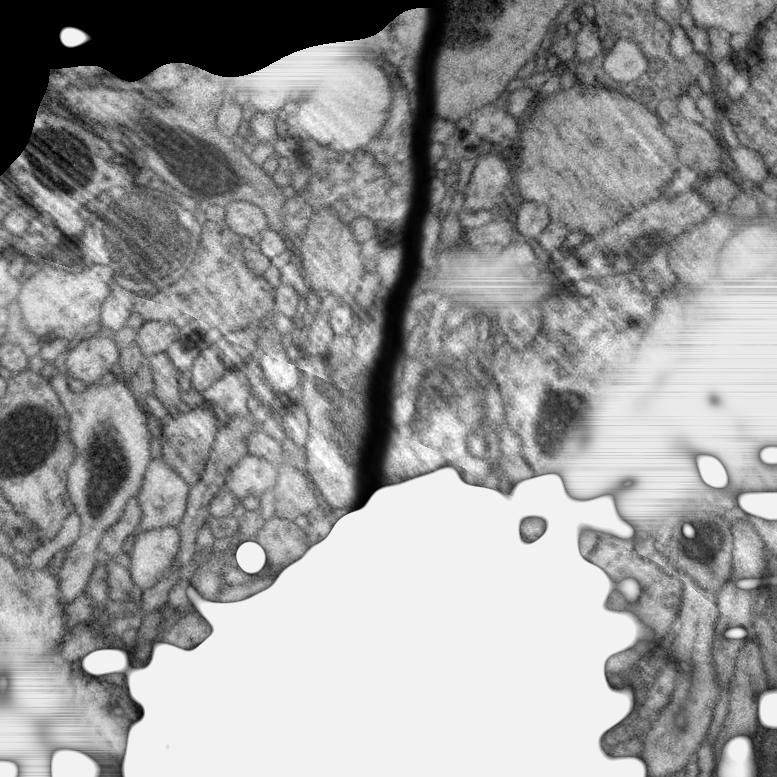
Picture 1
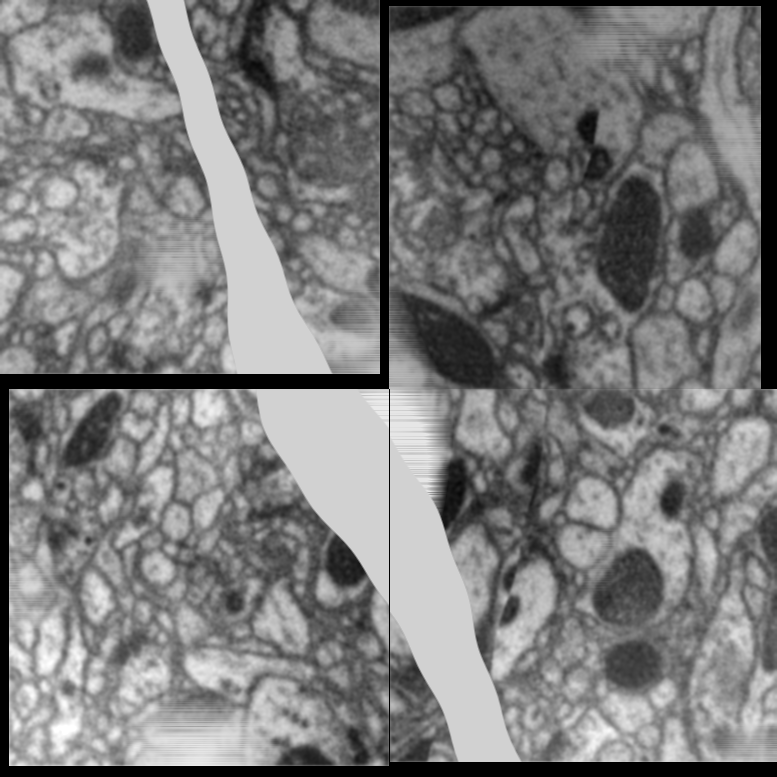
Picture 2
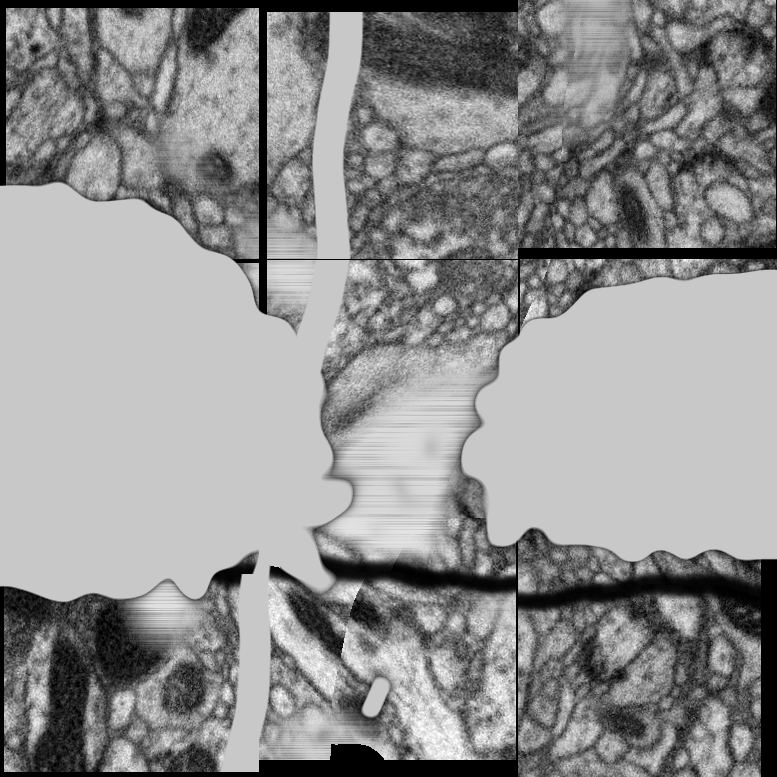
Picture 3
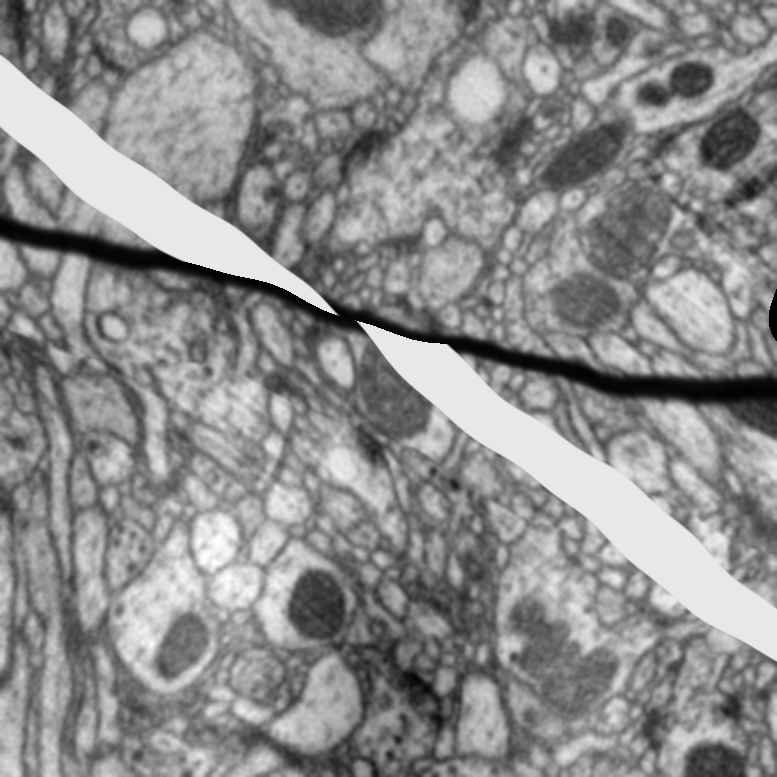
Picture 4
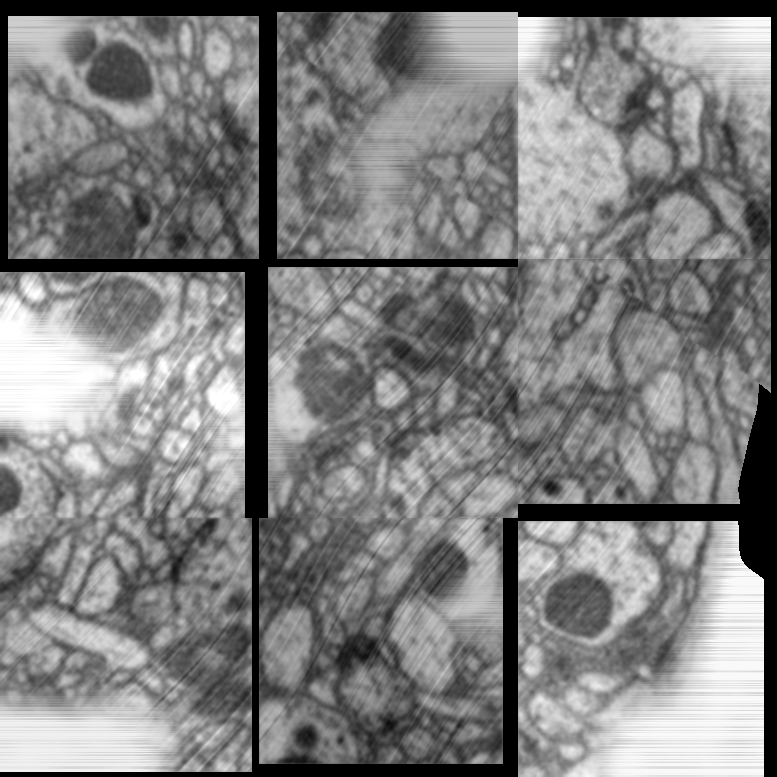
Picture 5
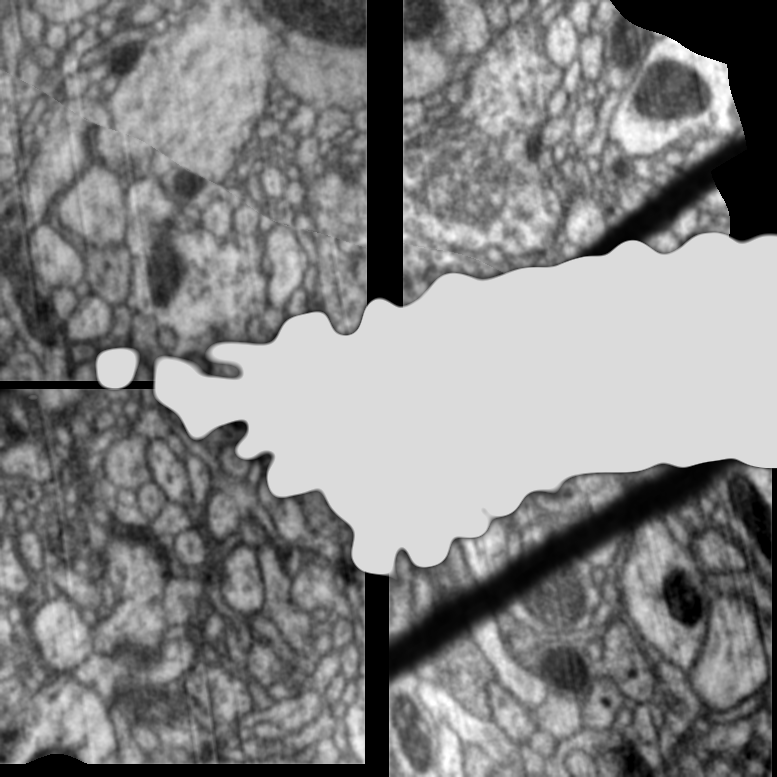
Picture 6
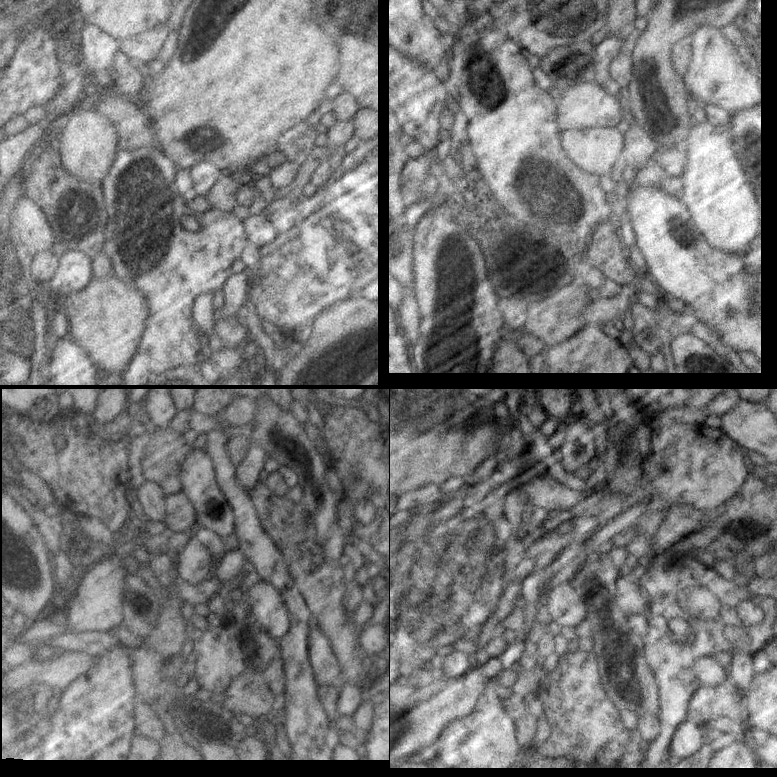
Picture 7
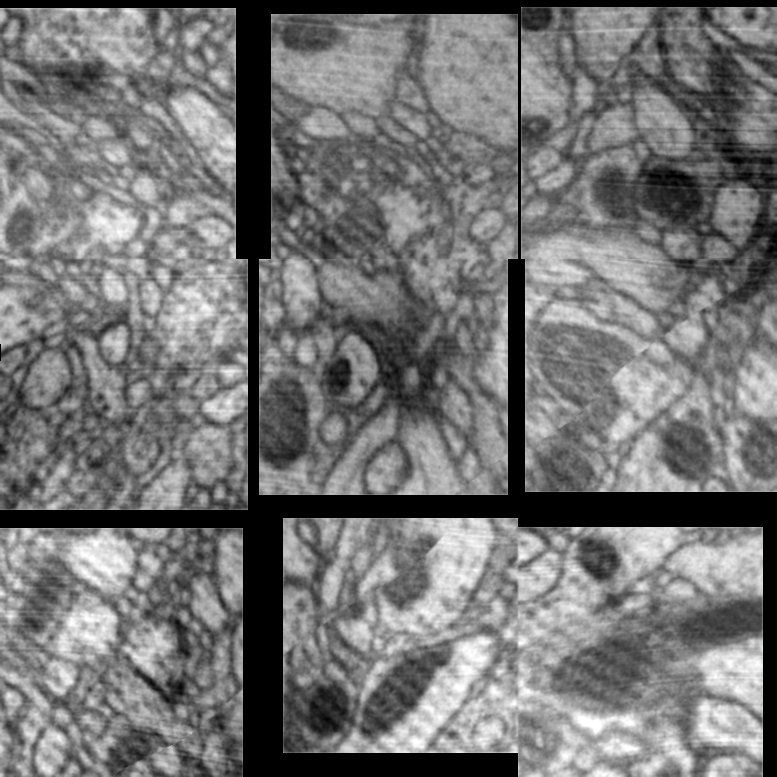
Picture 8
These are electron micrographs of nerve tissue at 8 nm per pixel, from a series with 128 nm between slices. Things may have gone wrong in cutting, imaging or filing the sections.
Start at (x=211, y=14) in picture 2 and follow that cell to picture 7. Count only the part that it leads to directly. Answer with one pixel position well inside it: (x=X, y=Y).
(x=578, y=447)

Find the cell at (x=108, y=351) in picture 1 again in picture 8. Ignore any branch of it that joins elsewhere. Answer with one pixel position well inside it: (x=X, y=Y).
(x=48, y=380)

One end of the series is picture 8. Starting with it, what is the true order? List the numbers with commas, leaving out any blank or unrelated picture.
8, 3, 7, 2, 6, 5, 4, 1

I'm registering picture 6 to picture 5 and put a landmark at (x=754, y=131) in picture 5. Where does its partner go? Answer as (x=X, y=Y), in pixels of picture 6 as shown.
(x=11, y=111)

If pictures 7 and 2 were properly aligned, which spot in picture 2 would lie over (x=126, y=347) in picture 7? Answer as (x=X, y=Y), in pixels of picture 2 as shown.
(x=637, y=365)

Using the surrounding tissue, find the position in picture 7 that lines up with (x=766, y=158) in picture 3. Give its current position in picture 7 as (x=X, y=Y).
(x=739, y=565)

